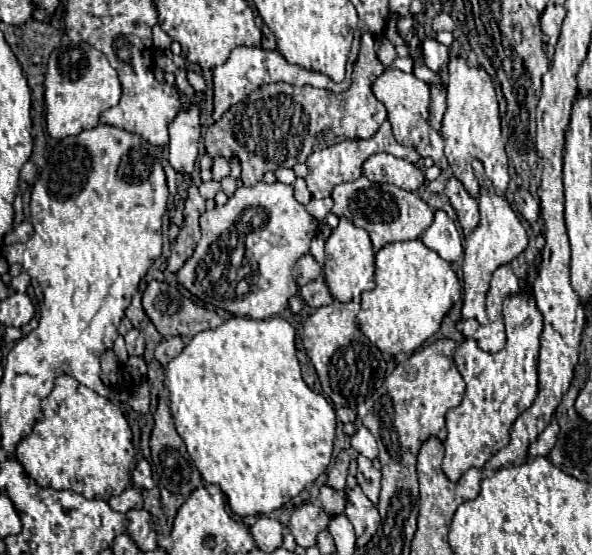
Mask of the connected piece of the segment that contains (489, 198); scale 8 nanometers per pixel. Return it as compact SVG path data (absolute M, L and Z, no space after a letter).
M474 161L474 171L480 181L480 225L466 237L466 251L464 251L464 299L462 299L462 315L460 319L476 319L480 325L486 325L486 291L490 285L492 273L500 265L508 265L512 259L516 259L528 245L526 229L522 227L516 213L510 209L508 201L504 197L498 197L494 193L492 181L484 175L484 167L480 161Z

